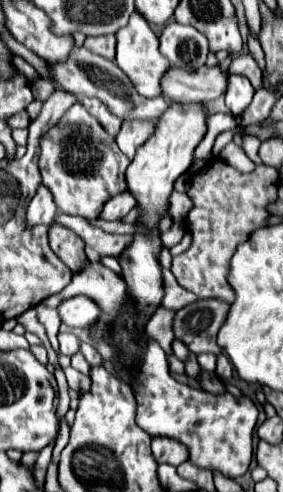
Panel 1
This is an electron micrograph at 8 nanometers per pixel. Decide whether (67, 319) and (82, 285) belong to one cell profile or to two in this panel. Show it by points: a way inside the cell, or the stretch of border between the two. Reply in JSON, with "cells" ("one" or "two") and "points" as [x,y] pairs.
{"cells":"two","points":[[58,308],[59,304],[62,304],[65,300],[77,297],[78,295],[85,295],[92,299],[92,301],[95,301],[96,304]]}

